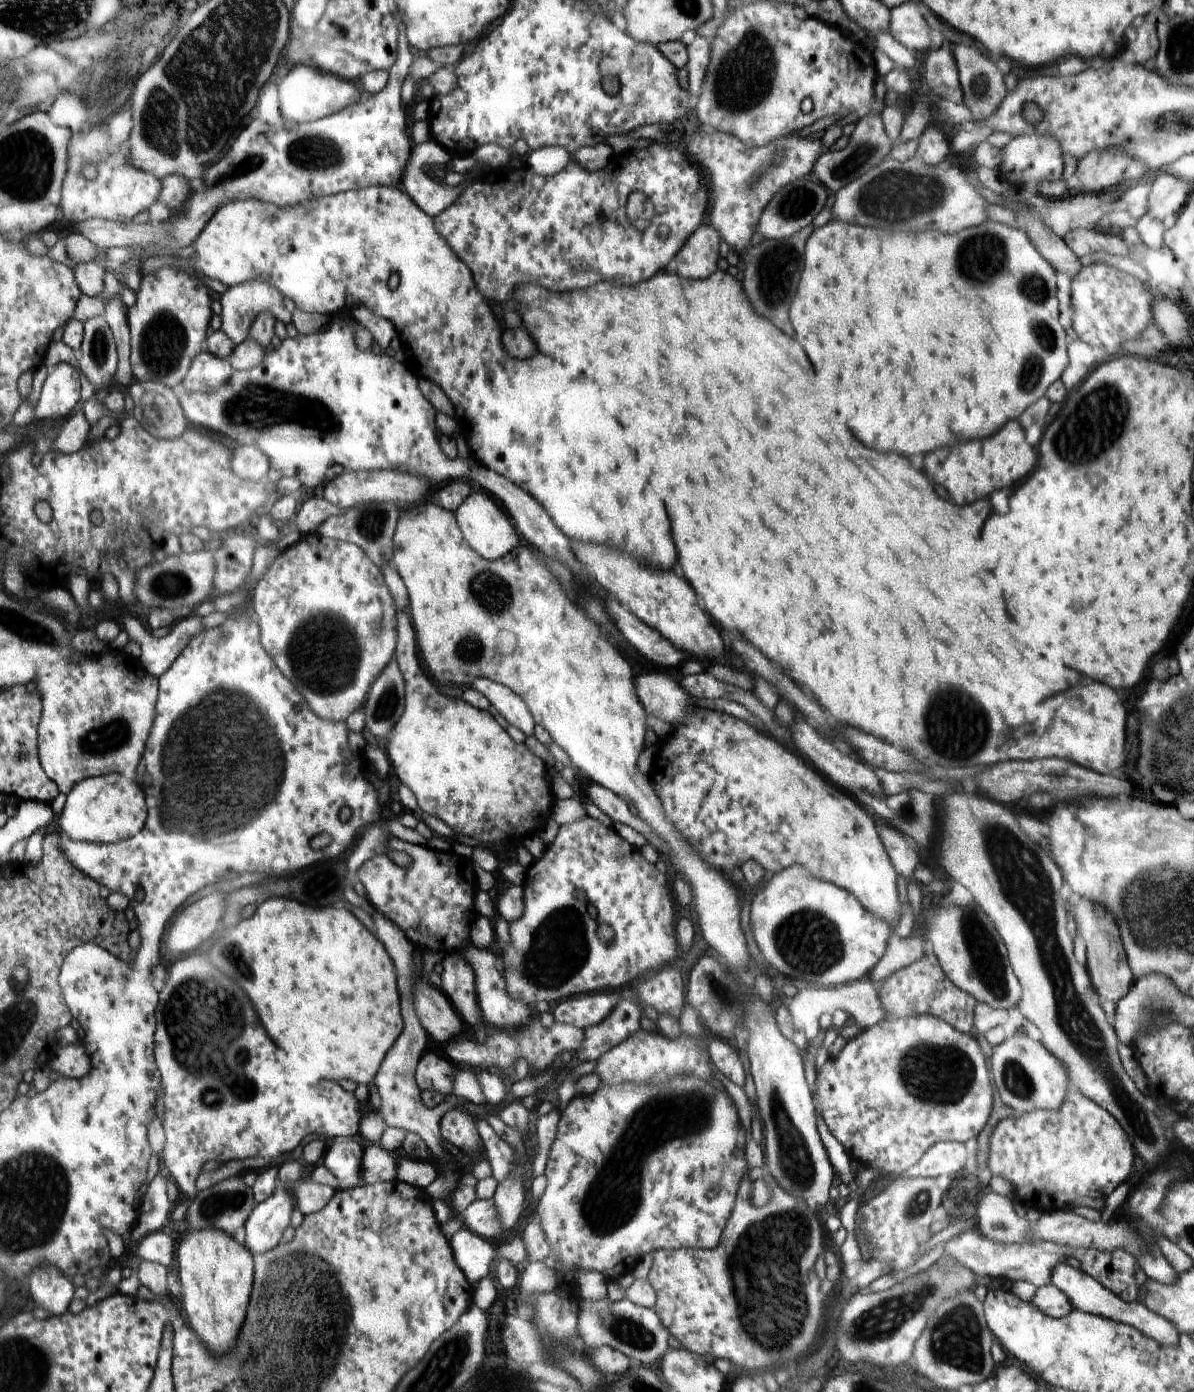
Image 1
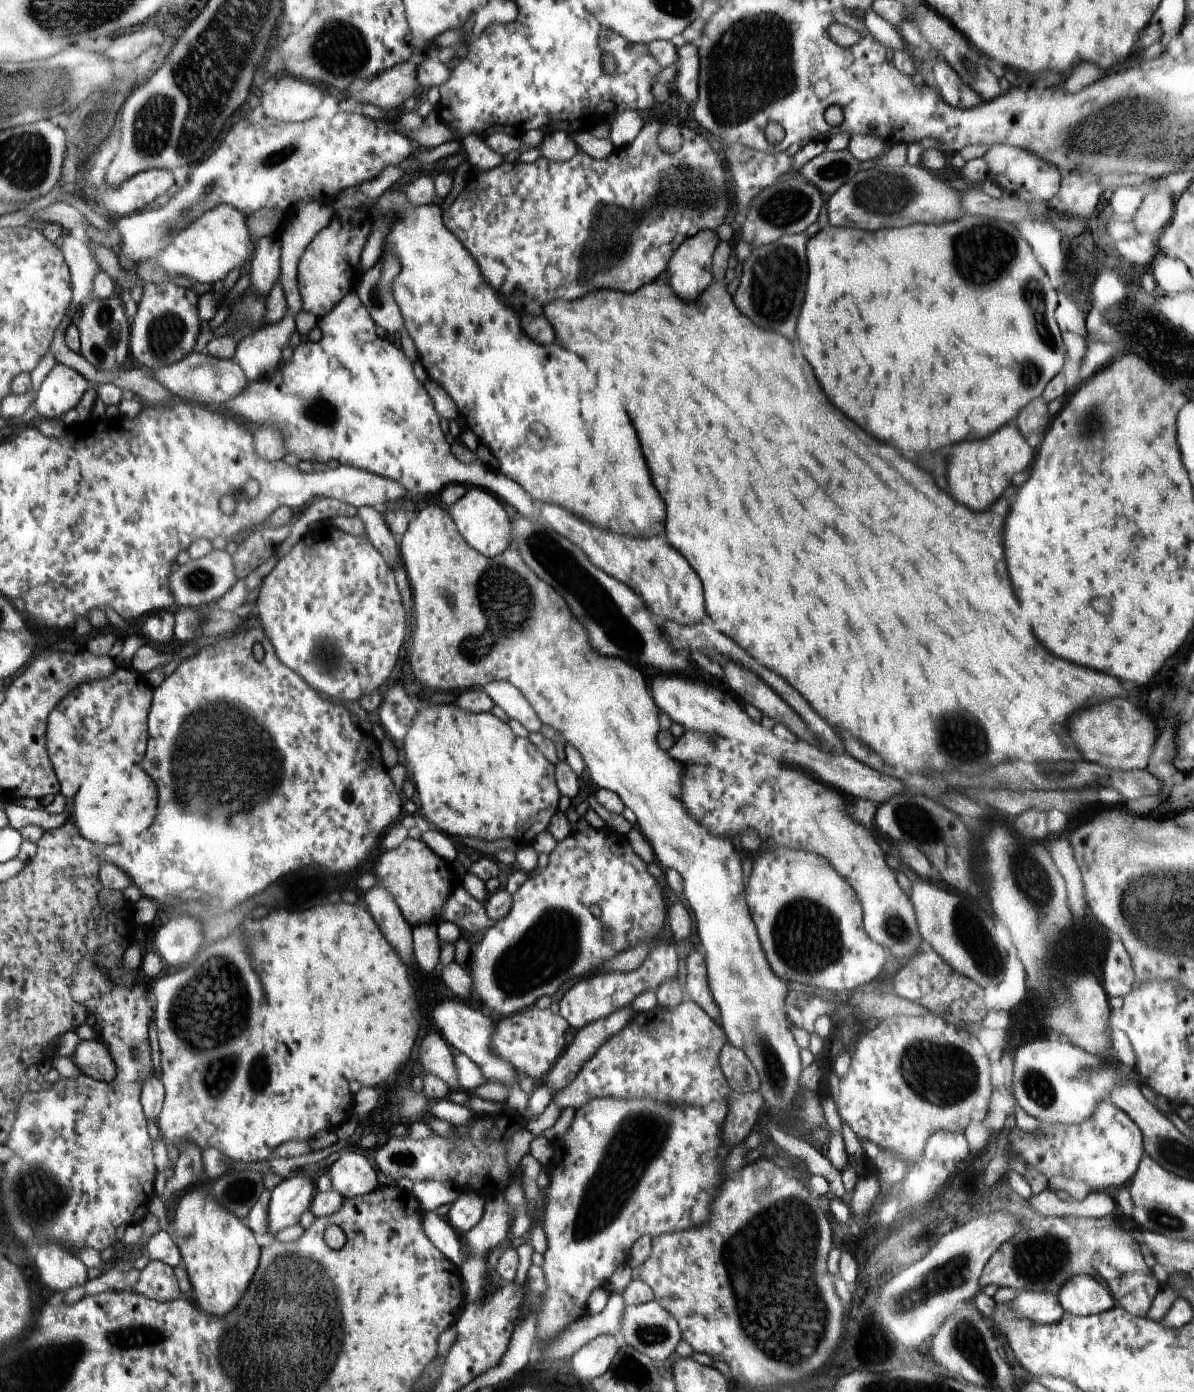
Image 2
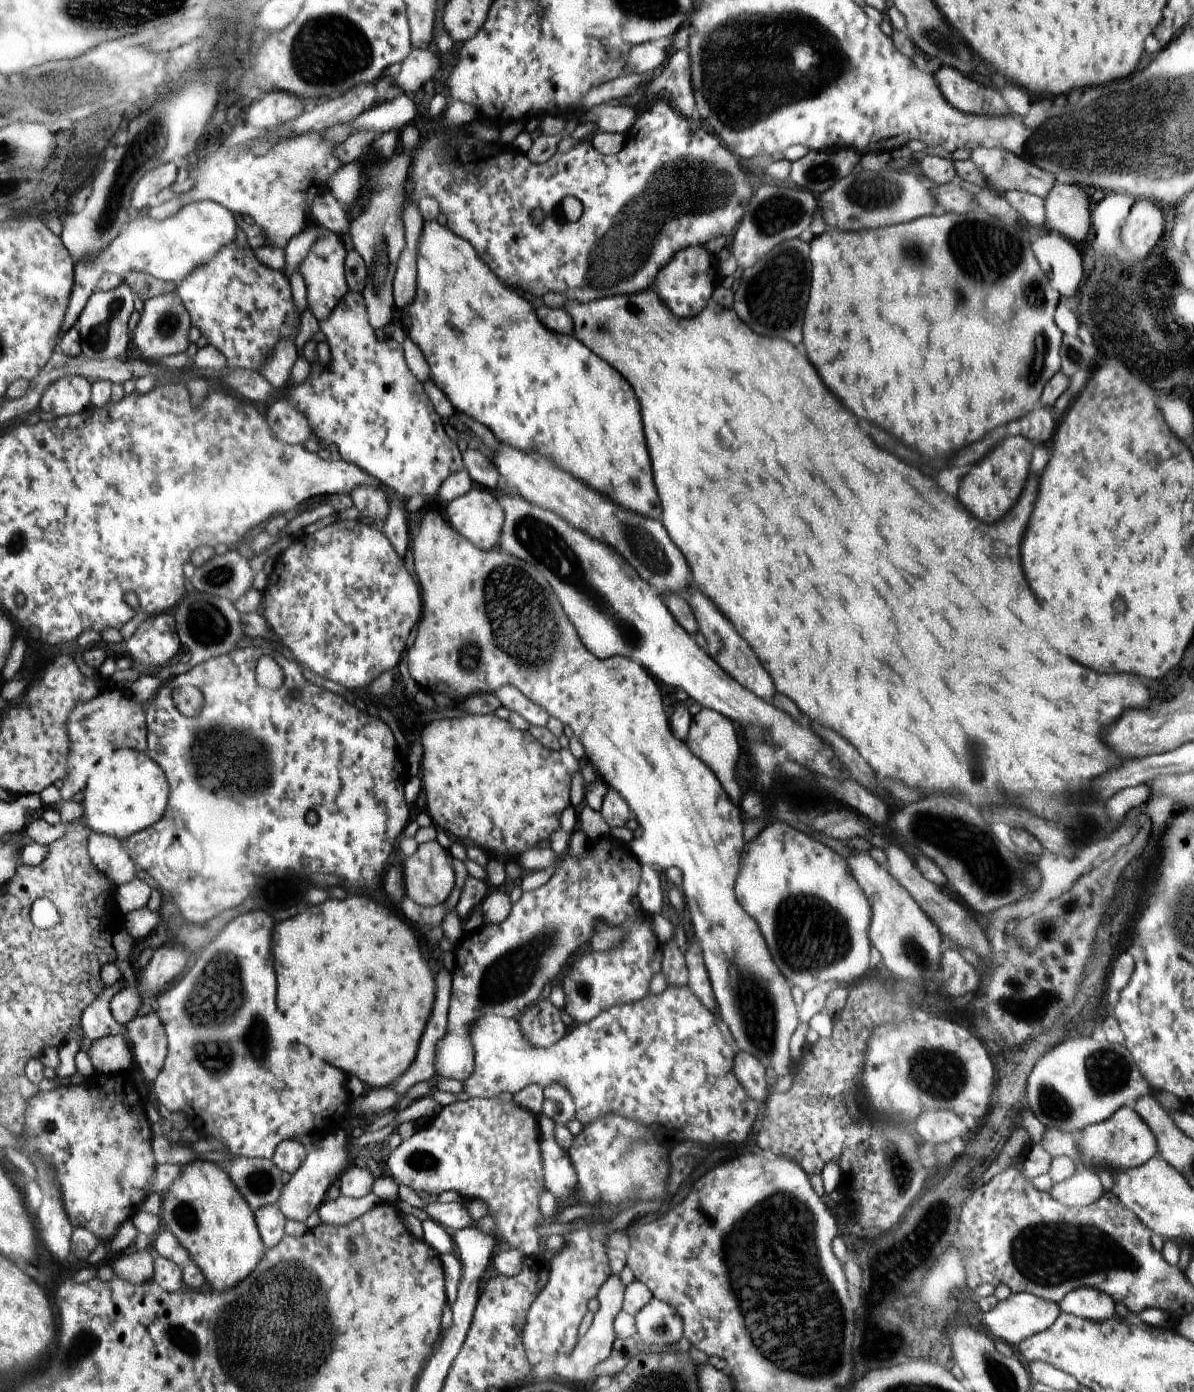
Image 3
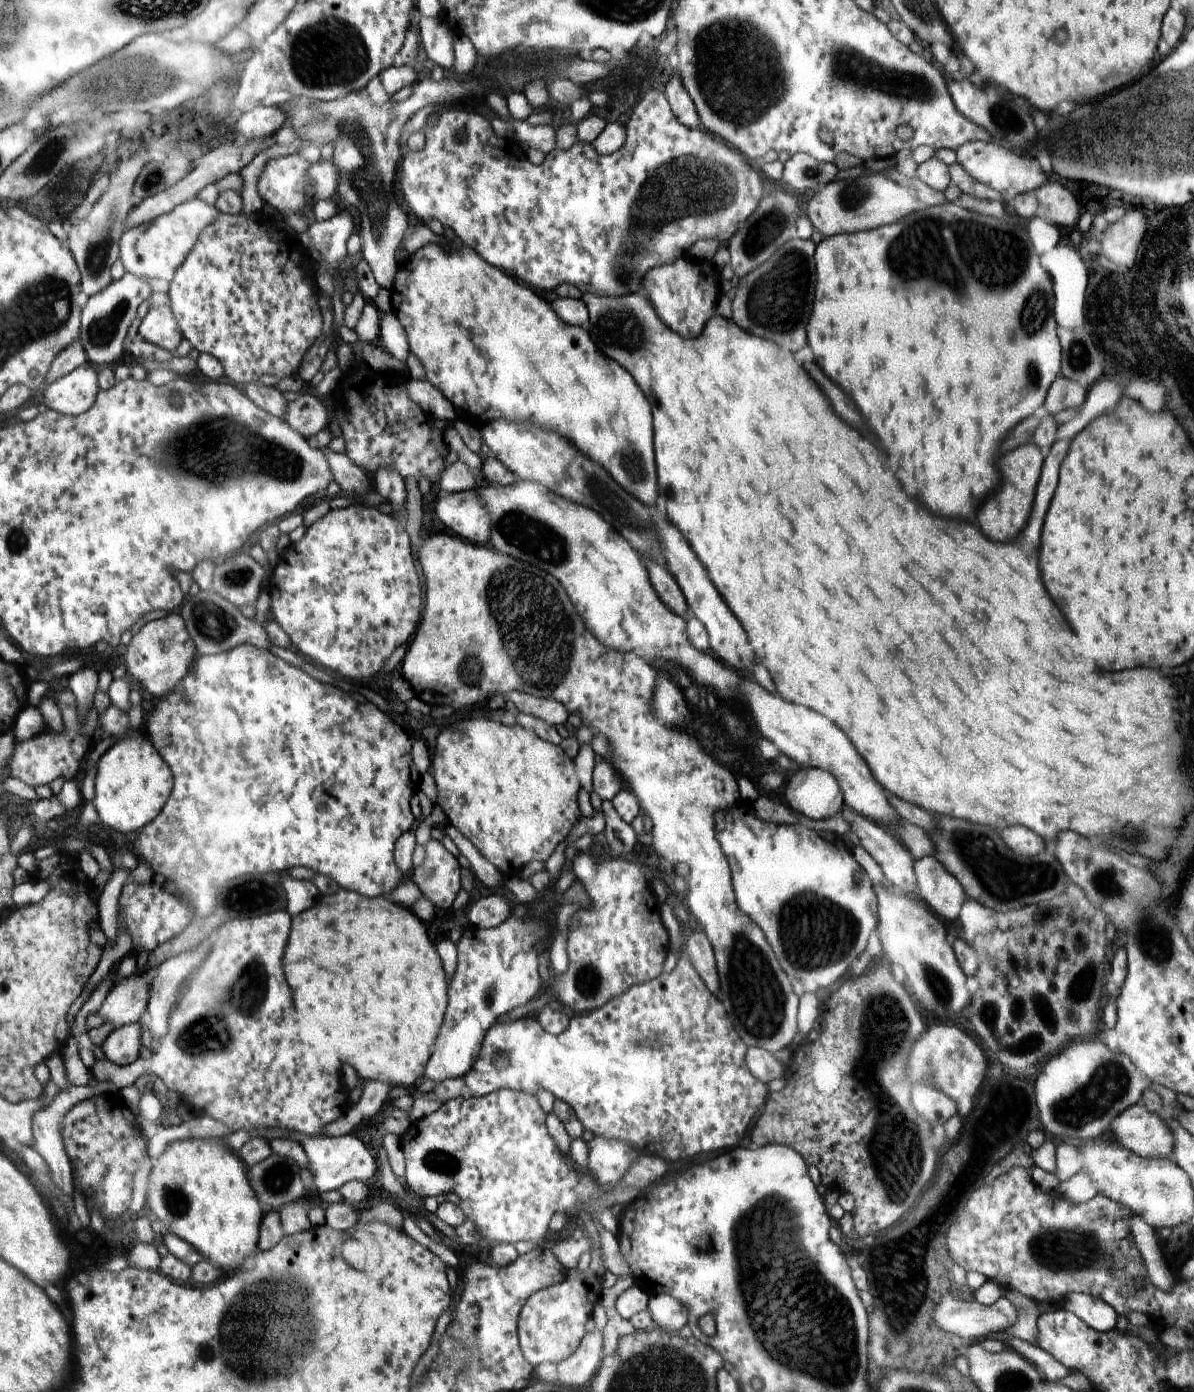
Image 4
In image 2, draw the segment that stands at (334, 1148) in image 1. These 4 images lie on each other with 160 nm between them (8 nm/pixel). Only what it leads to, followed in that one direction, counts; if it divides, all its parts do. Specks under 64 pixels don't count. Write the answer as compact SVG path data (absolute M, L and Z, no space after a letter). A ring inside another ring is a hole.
M360 1149L338 1156L330 1166L329 1174L332 1187L348 1200L370 1194L380 1186L378 1172L368 1162L368 1158L361 1154Z

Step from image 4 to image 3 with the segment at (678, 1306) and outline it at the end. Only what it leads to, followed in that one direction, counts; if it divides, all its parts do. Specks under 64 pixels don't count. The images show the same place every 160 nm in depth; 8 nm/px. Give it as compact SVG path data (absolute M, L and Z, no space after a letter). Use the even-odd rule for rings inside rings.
M652 1298L635 1318L636 1341L644 1348L653 1346L656 1349L664 1344L678 1343L682 1338L683 1316L670 1303Z

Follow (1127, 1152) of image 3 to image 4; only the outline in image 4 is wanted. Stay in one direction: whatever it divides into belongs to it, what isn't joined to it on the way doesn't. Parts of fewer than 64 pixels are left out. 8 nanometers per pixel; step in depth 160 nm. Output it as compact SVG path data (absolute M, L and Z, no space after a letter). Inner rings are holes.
M1138 1104L1124 1110L1111 1128L1114 1138L1142 1158L1171 1159L1174 1134L1160 1114L1148 1112Z

